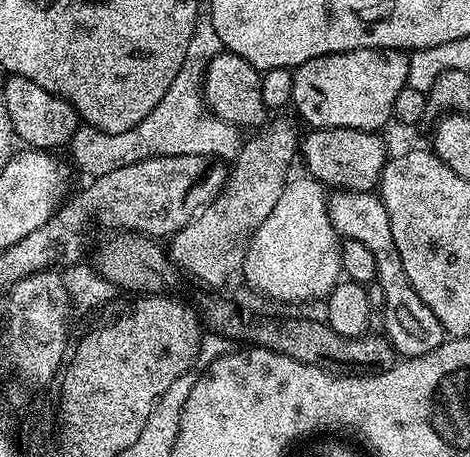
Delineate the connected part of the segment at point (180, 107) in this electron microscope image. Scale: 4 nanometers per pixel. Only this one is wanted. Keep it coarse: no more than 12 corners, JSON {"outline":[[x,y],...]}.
{"outline":[[195,23],[165,98],[133,130],[80,126],[70,163],[94,178],[151,156],[236,156],[241,132],[205,110],[224,51]]}

